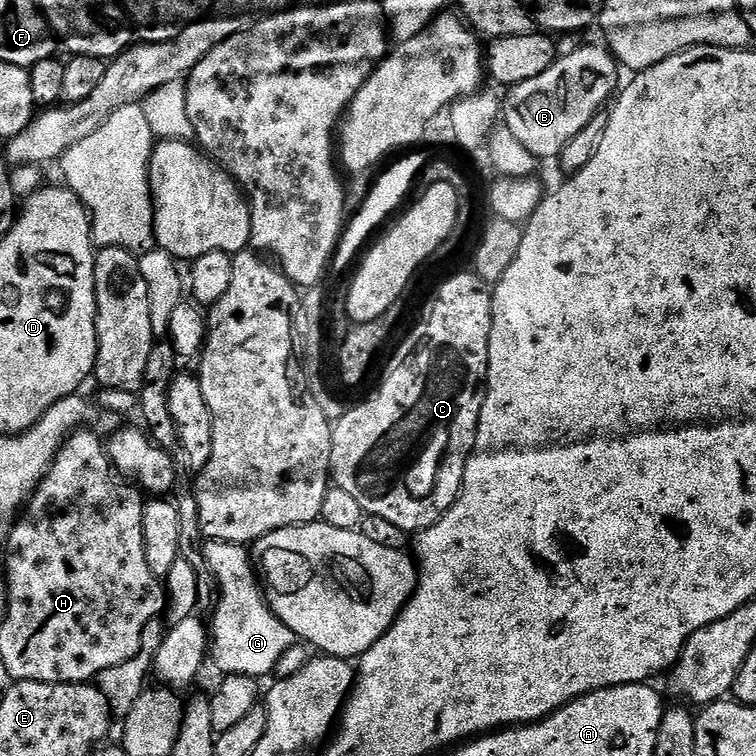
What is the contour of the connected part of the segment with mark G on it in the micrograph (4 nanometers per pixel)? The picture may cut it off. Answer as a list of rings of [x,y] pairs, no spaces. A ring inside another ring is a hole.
[[[207,541],[202,549],[211,575],[215,575],[220,584],[220,598],[216,606],[210,634],[212,662],[215,662],[222,670],[223,675],[255,676],[257,678],[264,678],[264,675],[268,673],[271,675],[275,671],[282,654],[295,645],[296,637],[269,607],[260,585],[251,551],[245,545],[220,541]]]

